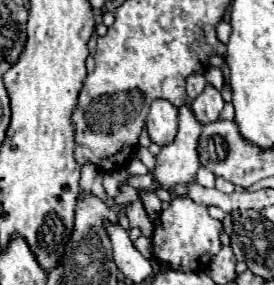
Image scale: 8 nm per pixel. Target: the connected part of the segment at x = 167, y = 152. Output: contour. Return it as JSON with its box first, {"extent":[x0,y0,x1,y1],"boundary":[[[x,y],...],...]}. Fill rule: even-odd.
{"extent":[152,105,202,189],"boundary":[[[190,105],[180,107],[180,123],[176,139],[162,147],[156,155],[156,169],[152,169],[152,179],[156,189],[172,189],[178,183],[190,183],[198,173],[198,137],[202,125],[192,115]]]}

